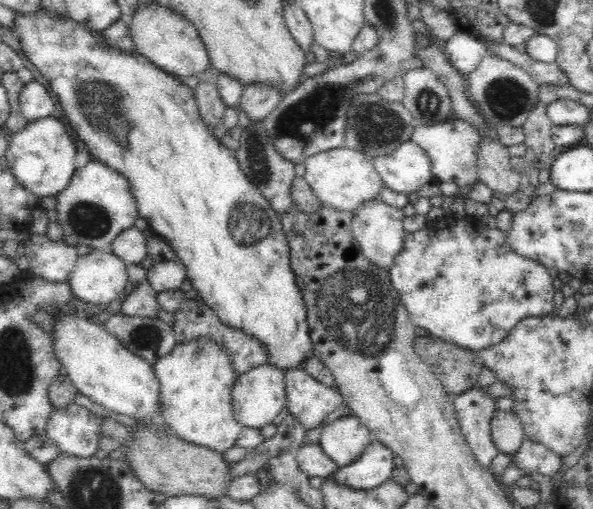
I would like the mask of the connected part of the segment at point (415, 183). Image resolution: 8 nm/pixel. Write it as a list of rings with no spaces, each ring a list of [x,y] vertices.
[[[411,139],[389,155],[372,158],[371,163],[382,184],[395,193],[407,195],[434,181],[426,151]]]

